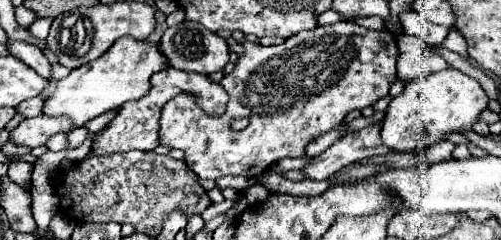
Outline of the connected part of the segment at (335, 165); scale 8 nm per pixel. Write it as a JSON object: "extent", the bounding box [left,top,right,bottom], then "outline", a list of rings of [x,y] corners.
{"extent":[302,121,390,181],"outline":[[[382,121],[372,123],[372,125],[364,127],[362,131],[354,131],[354,133],[340,137],[332,147],[328,147],[322,155],[318,155],[302,171],[306,173],[308,179],[322,181],[328,175],[332,175],[334,171],[338,171],[358,159],[390,153],[390,149],[386,145],[382,145],[380,125],[382,125]]]}

